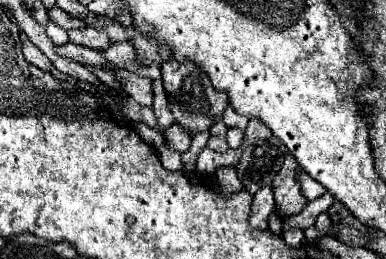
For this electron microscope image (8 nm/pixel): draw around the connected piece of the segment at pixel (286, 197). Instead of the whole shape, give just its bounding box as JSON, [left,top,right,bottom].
[274,156,308,216]

